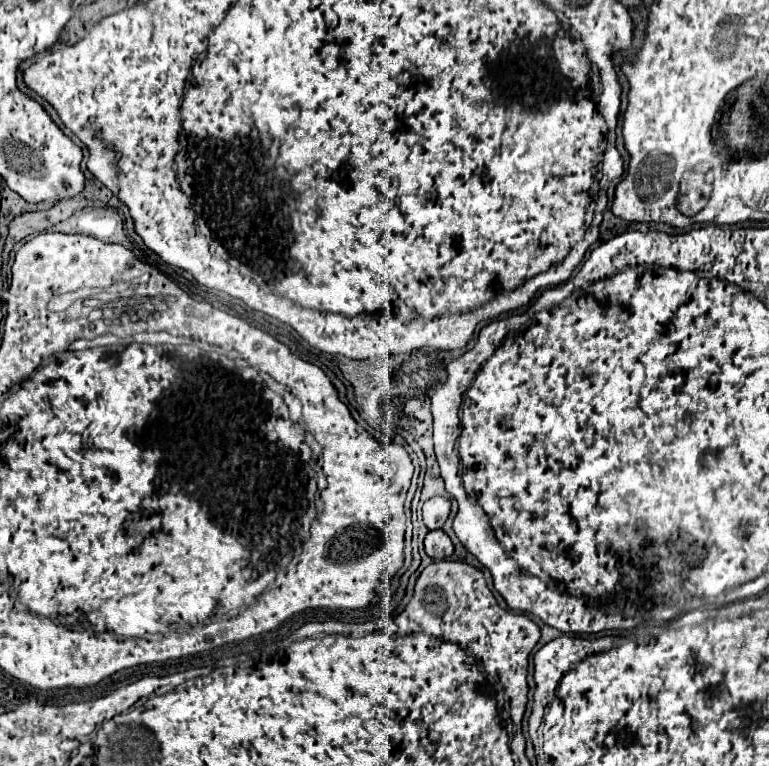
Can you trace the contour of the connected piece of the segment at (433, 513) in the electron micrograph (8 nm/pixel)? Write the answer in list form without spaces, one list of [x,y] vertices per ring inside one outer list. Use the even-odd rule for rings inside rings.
[[[431,498],[423,504],[423,522],[429,530],[439,530],[449,518],[449,512],[451,502],[447,498]]]

